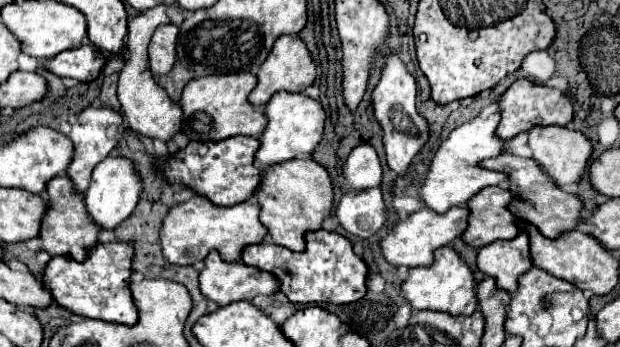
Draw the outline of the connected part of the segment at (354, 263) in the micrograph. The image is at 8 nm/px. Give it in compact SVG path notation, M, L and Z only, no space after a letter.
M324 229L306 235L306 251L296 253L276 243L248 245L242 253L244 263L270 271L280 279L280 291L292 303L354 303L366 295L366 261L354 253L352 243L340 233L328 233Z

